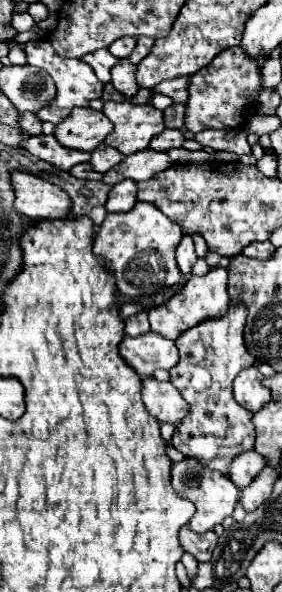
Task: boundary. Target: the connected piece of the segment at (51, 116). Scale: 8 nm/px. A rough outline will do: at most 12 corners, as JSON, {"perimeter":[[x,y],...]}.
{"perimeter":[[48,41],[26,43],[28,65],[58,89],[36,113],[58,125],[74,107],[102,97],[104,85],[82,59],[60,59]]}

